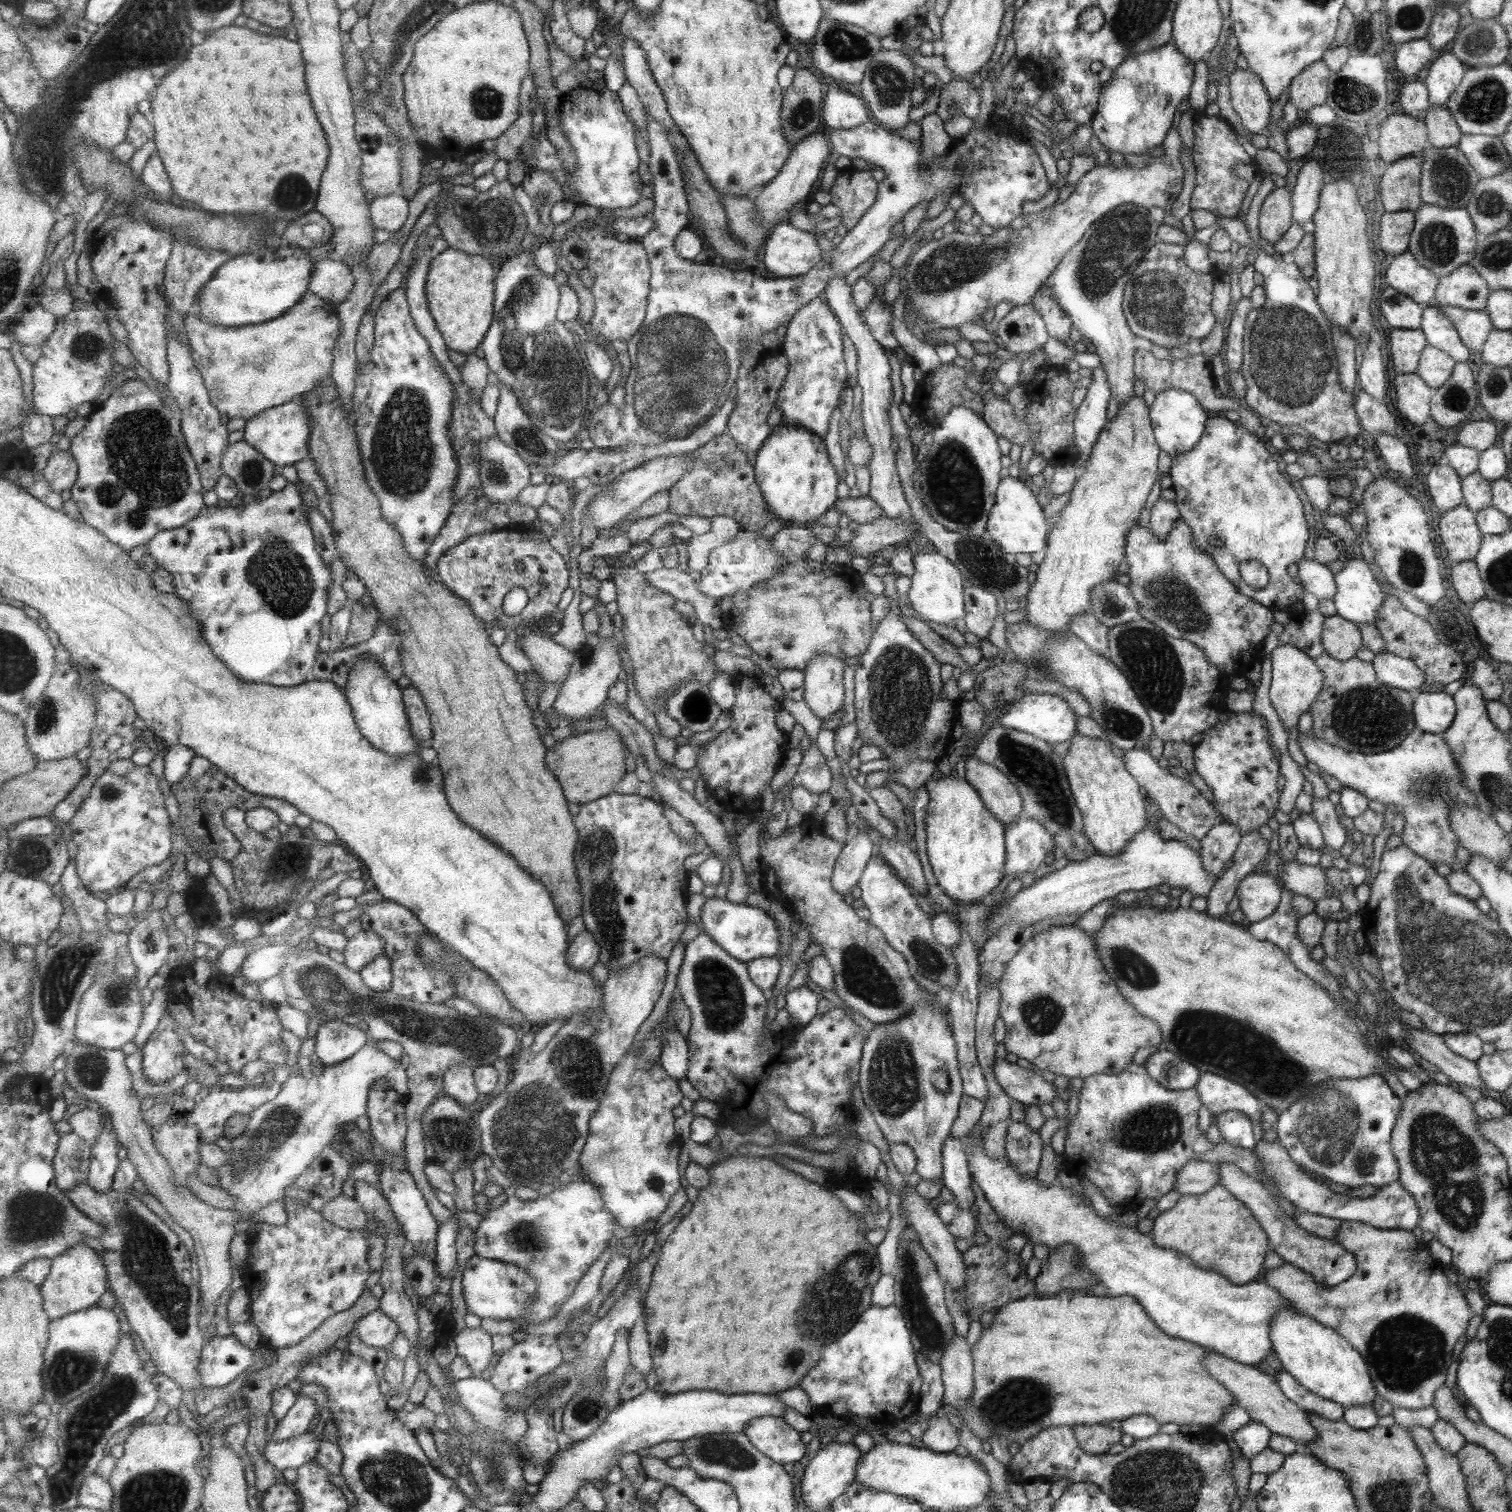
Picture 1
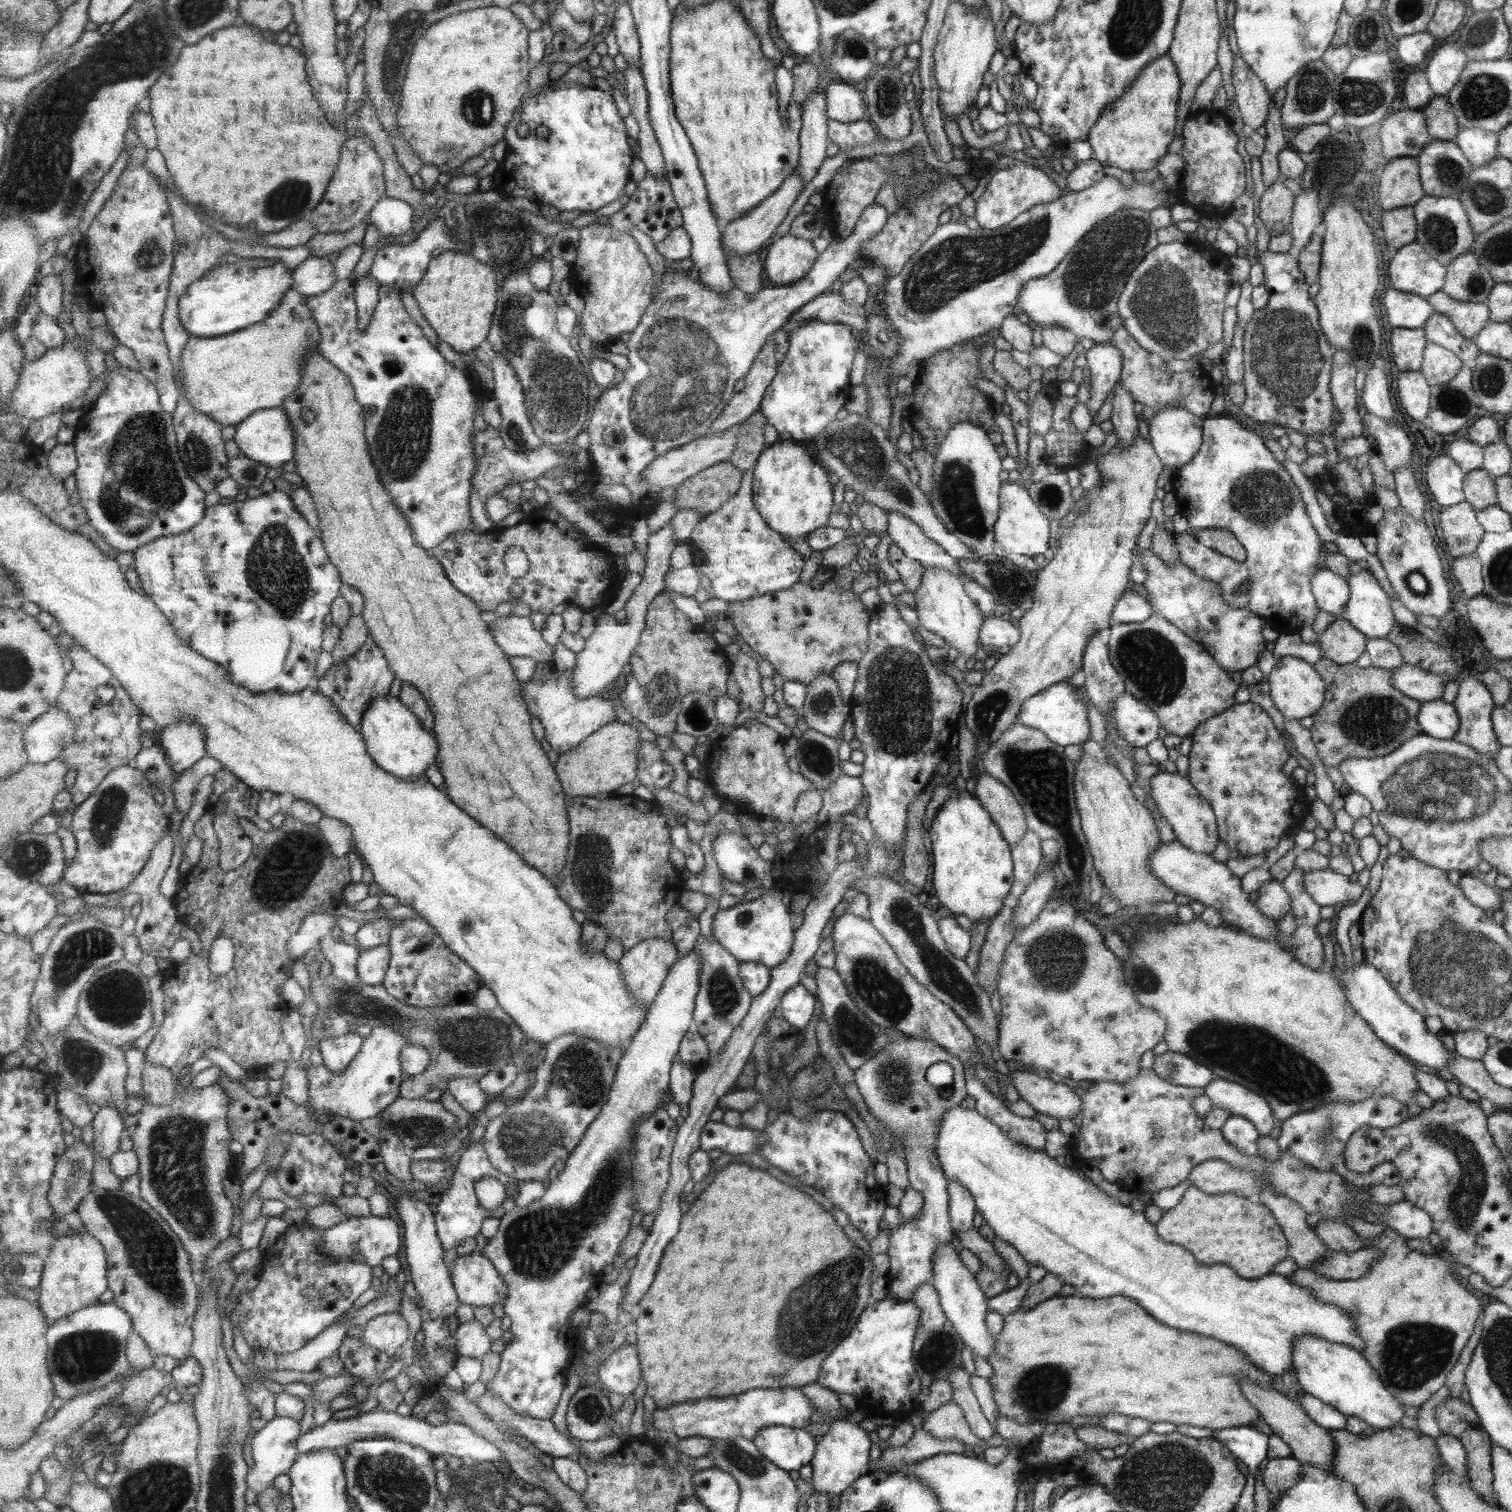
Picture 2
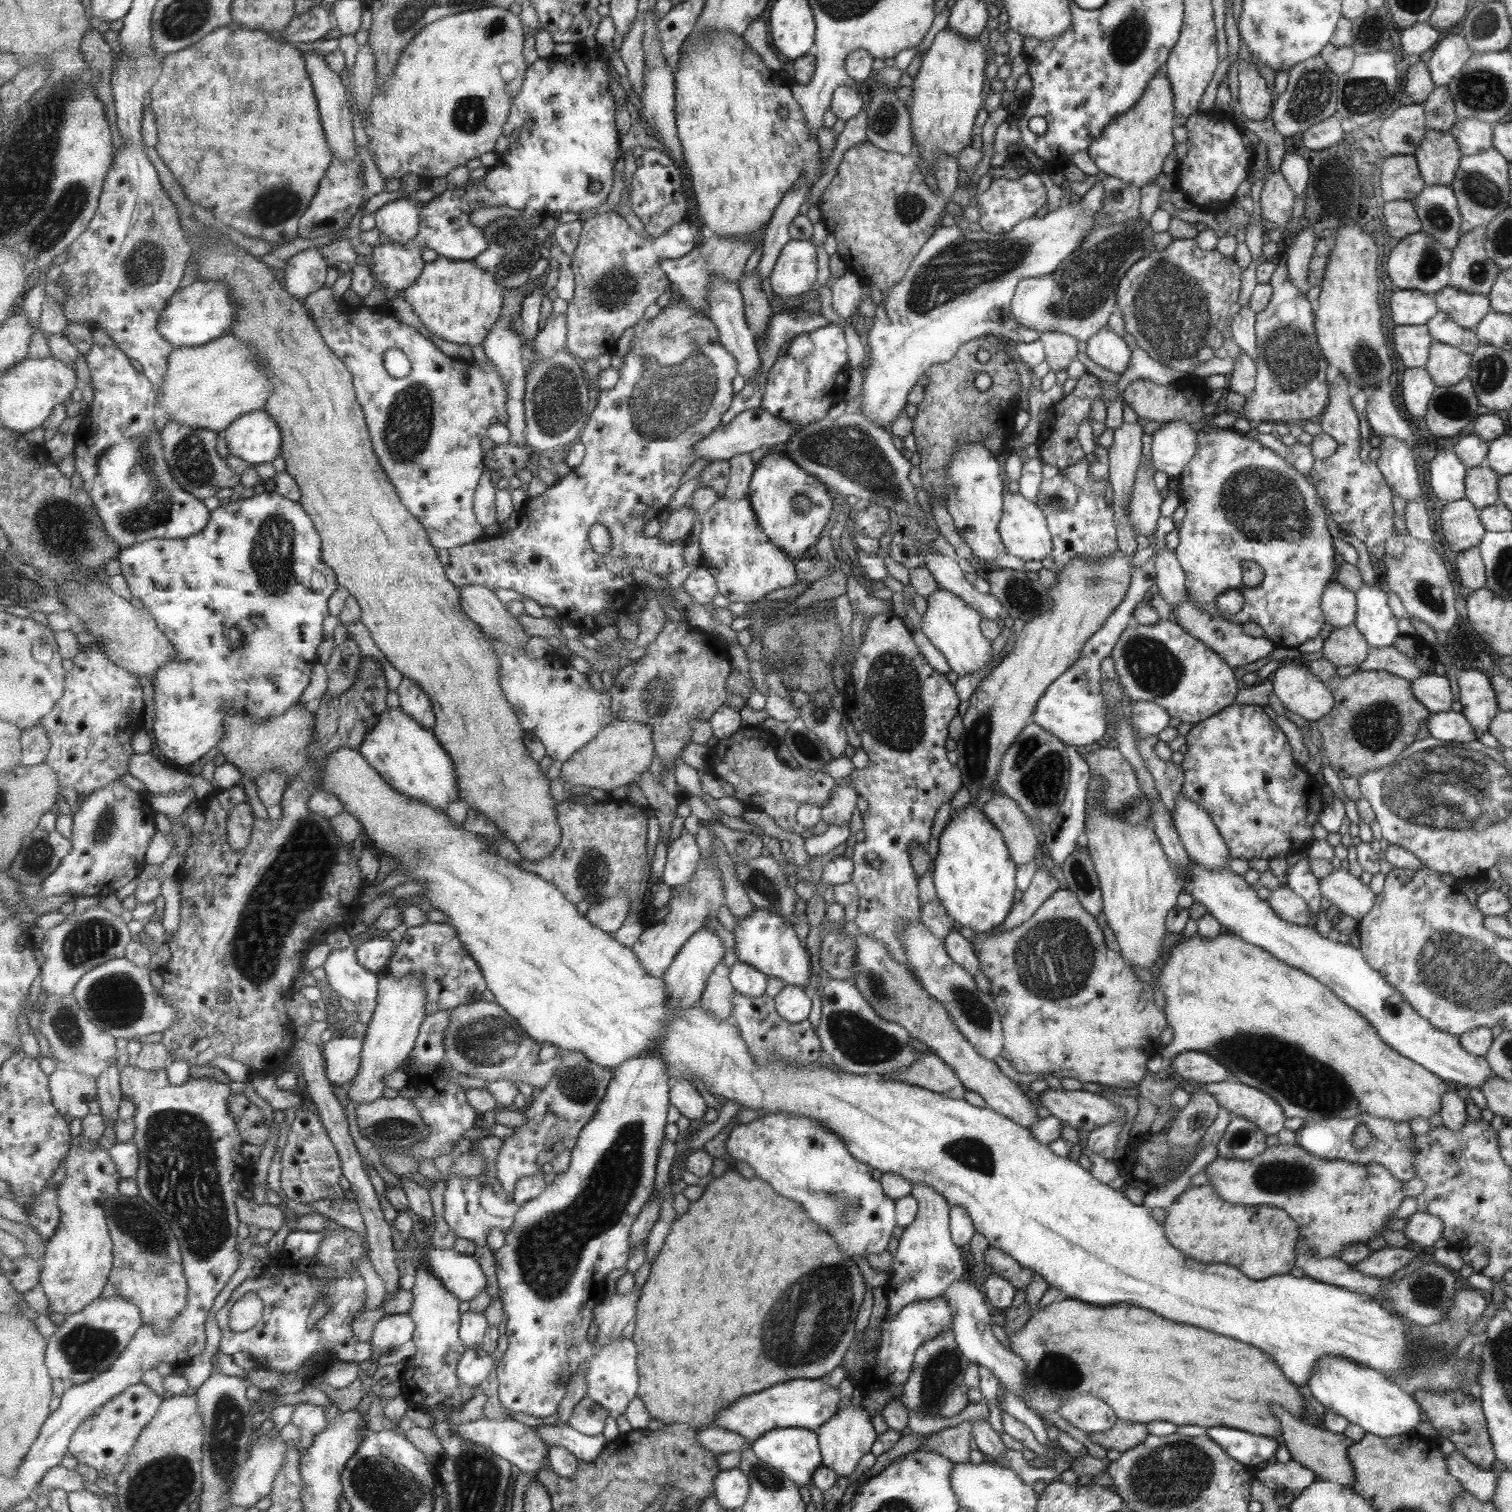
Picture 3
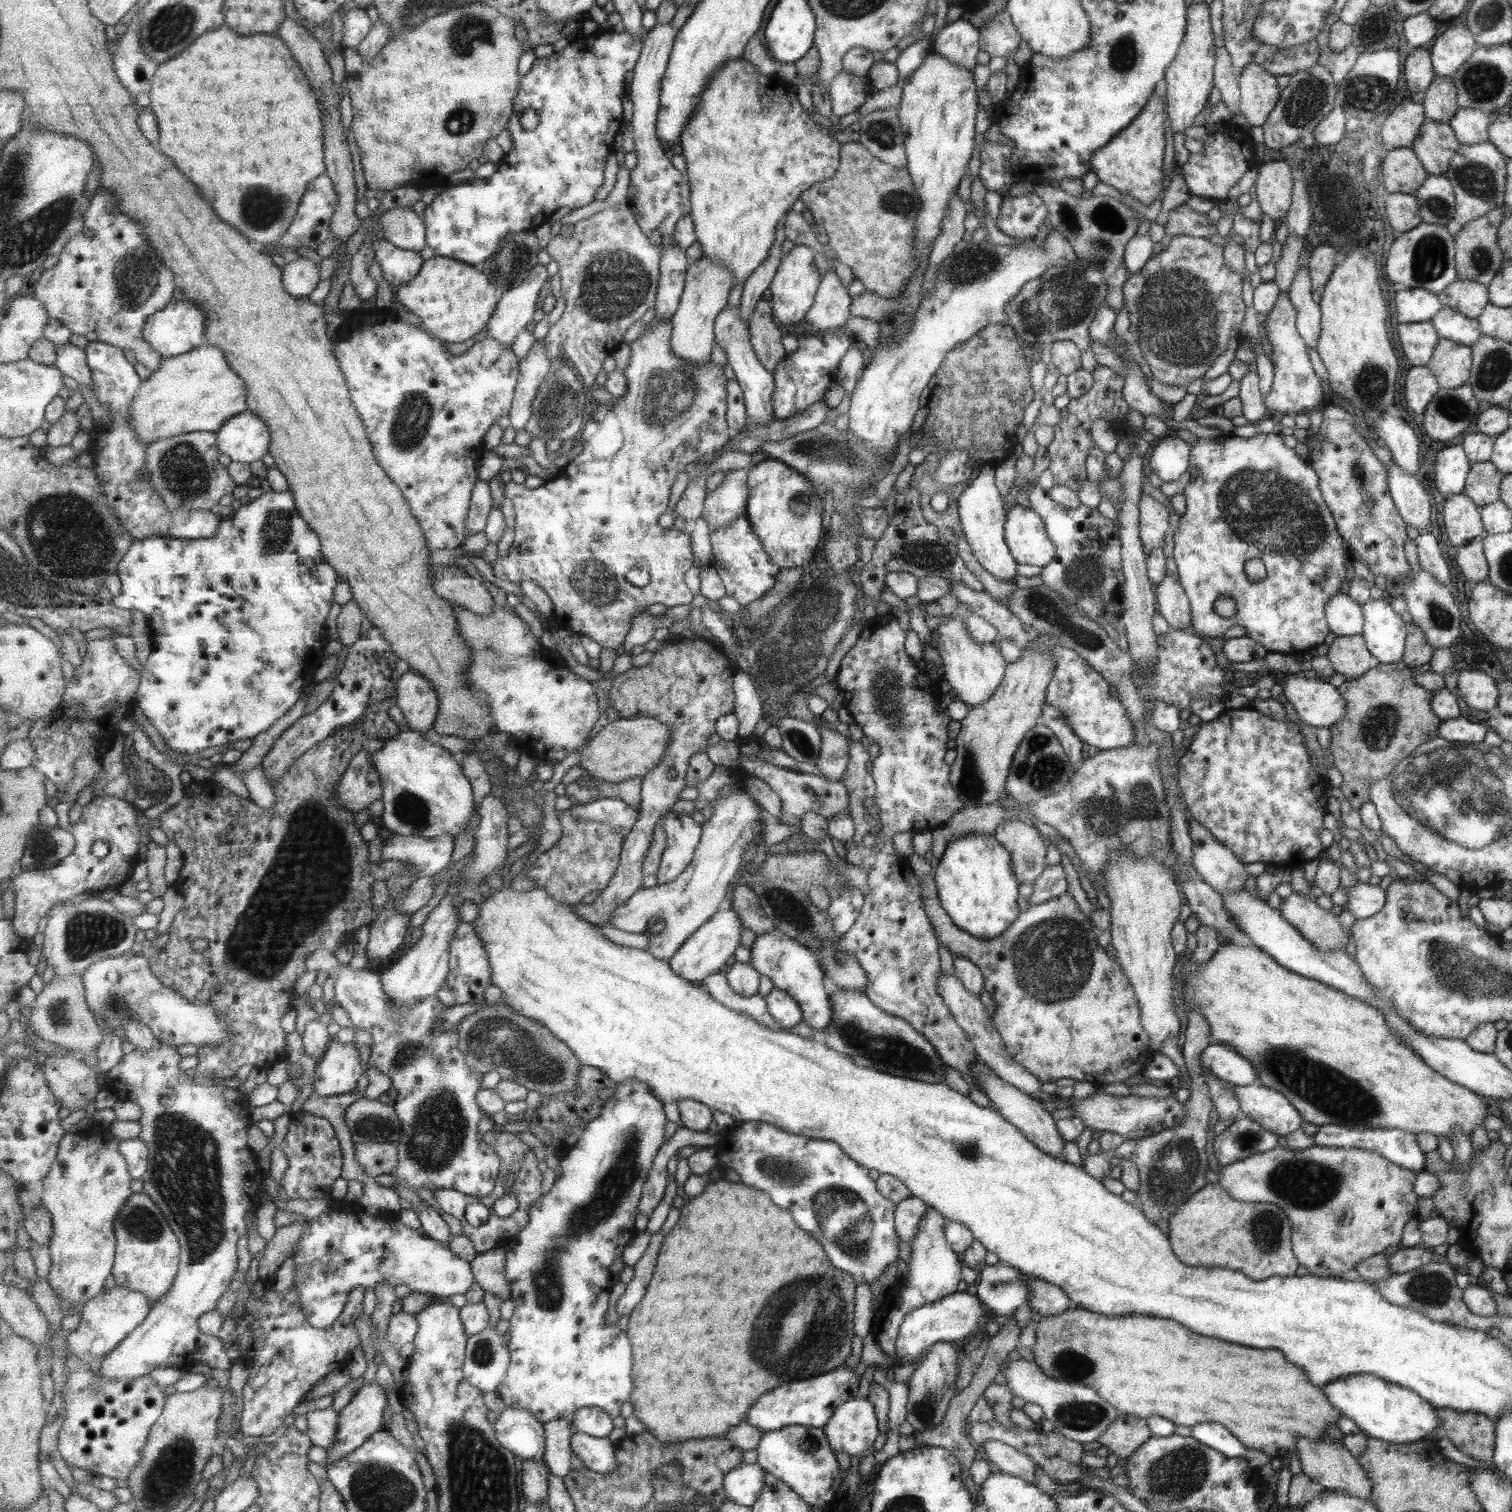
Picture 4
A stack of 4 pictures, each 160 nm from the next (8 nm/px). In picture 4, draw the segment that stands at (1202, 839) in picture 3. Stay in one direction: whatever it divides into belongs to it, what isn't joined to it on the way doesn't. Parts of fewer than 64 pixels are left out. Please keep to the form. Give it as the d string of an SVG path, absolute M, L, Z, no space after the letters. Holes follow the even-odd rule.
M1193 819L1190 820L1188 829L1191 836L1191 865L1203 882L1221 896L1235 894L1243 889L1248 874L1231 850L1217 843L1214 836Z

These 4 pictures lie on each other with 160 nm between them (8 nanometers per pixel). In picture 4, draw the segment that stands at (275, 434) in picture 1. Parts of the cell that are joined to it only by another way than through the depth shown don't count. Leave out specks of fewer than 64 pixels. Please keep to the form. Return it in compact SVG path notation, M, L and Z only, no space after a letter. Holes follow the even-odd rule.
M251 410L231 418L217 434L221 452L235 462L251 464L270 453L271 432Z

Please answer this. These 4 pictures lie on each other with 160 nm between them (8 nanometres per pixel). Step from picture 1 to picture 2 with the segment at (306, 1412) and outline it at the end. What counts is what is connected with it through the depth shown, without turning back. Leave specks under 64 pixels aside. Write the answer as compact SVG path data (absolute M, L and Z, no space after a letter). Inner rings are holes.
M275 1417L259 1431L251 1441L252 1459L254 1460L247 1479L249 1488L257 1495L273 1484L273 1480L281 1474L291 1471L299 1456L298 1438L301 1436L301 1422L291 1417Z

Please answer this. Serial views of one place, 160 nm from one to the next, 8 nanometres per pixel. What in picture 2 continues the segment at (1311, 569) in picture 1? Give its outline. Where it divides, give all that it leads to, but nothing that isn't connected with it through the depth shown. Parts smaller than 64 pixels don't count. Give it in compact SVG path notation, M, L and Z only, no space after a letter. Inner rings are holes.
M1317 569L1309 579L1312 595L1316 607L1322 611L1340 616L1344 604L1348 599L1347 581L1338 574L1331 572L1329 569Z

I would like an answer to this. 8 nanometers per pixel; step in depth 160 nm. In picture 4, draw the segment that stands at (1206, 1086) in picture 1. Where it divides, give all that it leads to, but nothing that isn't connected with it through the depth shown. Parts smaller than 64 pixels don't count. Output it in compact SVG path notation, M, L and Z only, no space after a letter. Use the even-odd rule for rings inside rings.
M1258 1080L1245 1086L1232 1085L1242 1116L1254 1120L1259 1126L1286 1136L1299 1128L1302 1116L1297 1108L1281 1094L1267 1090Z

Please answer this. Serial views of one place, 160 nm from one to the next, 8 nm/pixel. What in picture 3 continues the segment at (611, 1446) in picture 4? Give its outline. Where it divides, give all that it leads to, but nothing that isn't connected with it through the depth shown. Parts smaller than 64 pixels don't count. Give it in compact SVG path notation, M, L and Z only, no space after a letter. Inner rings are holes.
M569 1423L541 1425L536 1431L550 1447L561 1445L581 1462L587 1463L597 1462L597 1458L611 1443L602 1433L597 1436L587 1436L575 1430Z

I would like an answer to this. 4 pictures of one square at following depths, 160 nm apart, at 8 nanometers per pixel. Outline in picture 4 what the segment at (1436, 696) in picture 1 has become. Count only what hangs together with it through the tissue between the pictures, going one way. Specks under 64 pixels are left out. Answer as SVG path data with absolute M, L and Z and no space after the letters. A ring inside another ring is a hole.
M1462 713L1458 717L1442 720L1438 726L1438 736L1449 742L1483 744L1486 725L1470 721Z

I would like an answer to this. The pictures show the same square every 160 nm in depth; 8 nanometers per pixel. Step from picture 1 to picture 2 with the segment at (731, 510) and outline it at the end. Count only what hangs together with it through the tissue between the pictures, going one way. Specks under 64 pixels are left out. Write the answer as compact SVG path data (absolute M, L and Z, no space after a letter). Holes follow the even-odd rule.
M730 459L711 468L705 469L703 472L696 474L689 480L676 488L674 494L674 505L680 510L693 510L699 514L709 515L723 509L725 503L731 501L735 496L739 495L743 484L743 471L735 466L735 463Z

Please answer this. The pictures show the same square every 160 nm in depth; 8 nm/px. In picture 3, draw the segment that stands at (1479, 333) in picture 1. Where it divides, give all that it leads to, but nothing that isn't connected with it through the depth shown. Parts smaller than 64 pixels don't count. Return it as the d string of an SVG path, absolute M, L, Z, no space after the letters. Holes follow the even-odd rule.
M1449 284L1434 293L1433 297L1439 311L1450 315L1455 323L1471 331L1491 311L1487 295L1467 294Z

